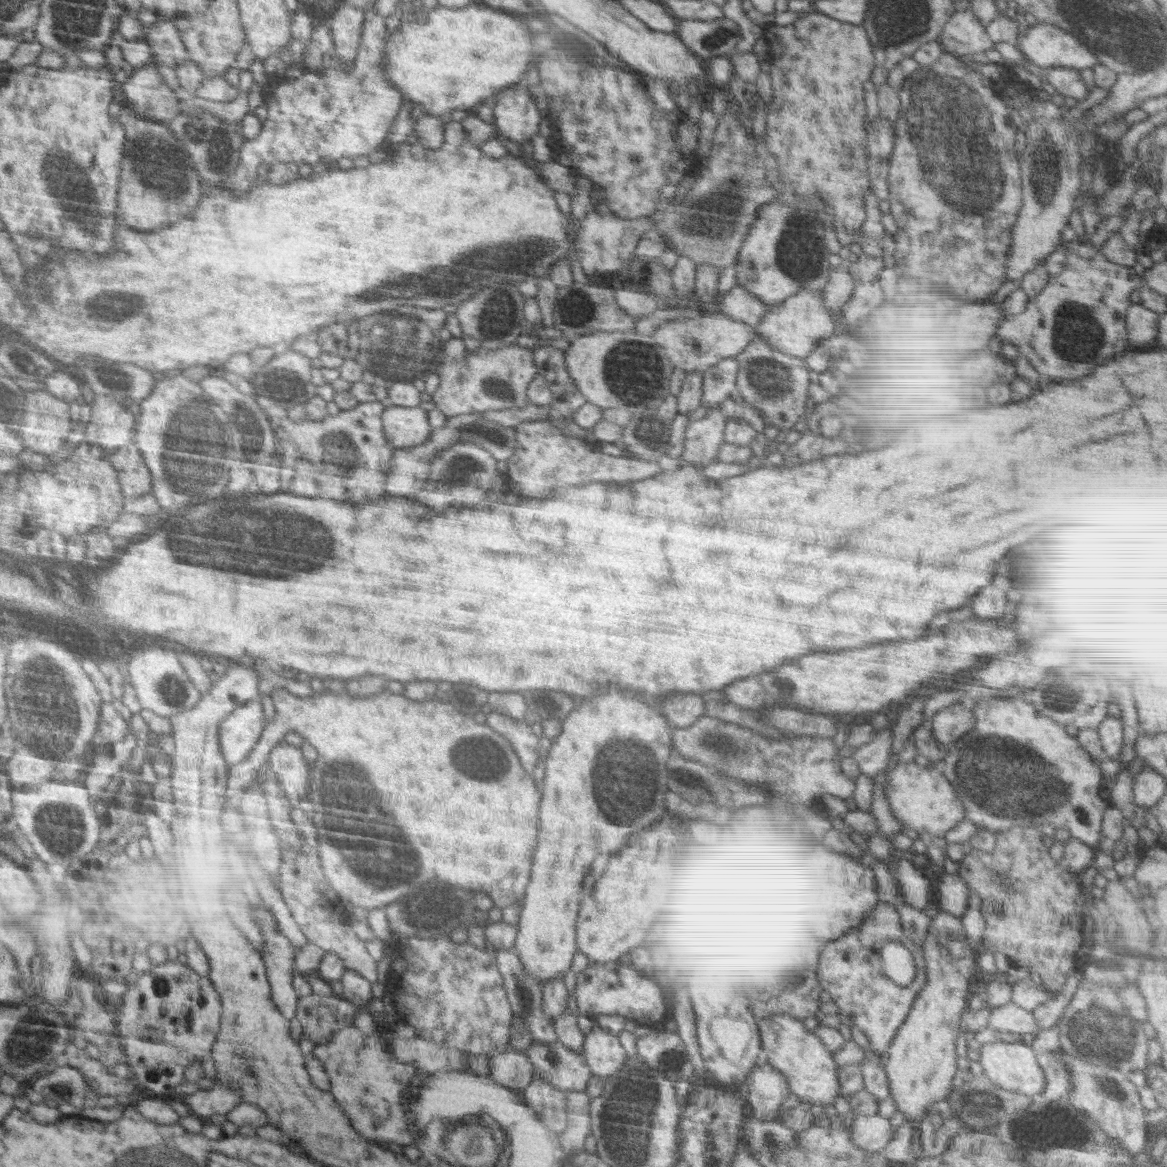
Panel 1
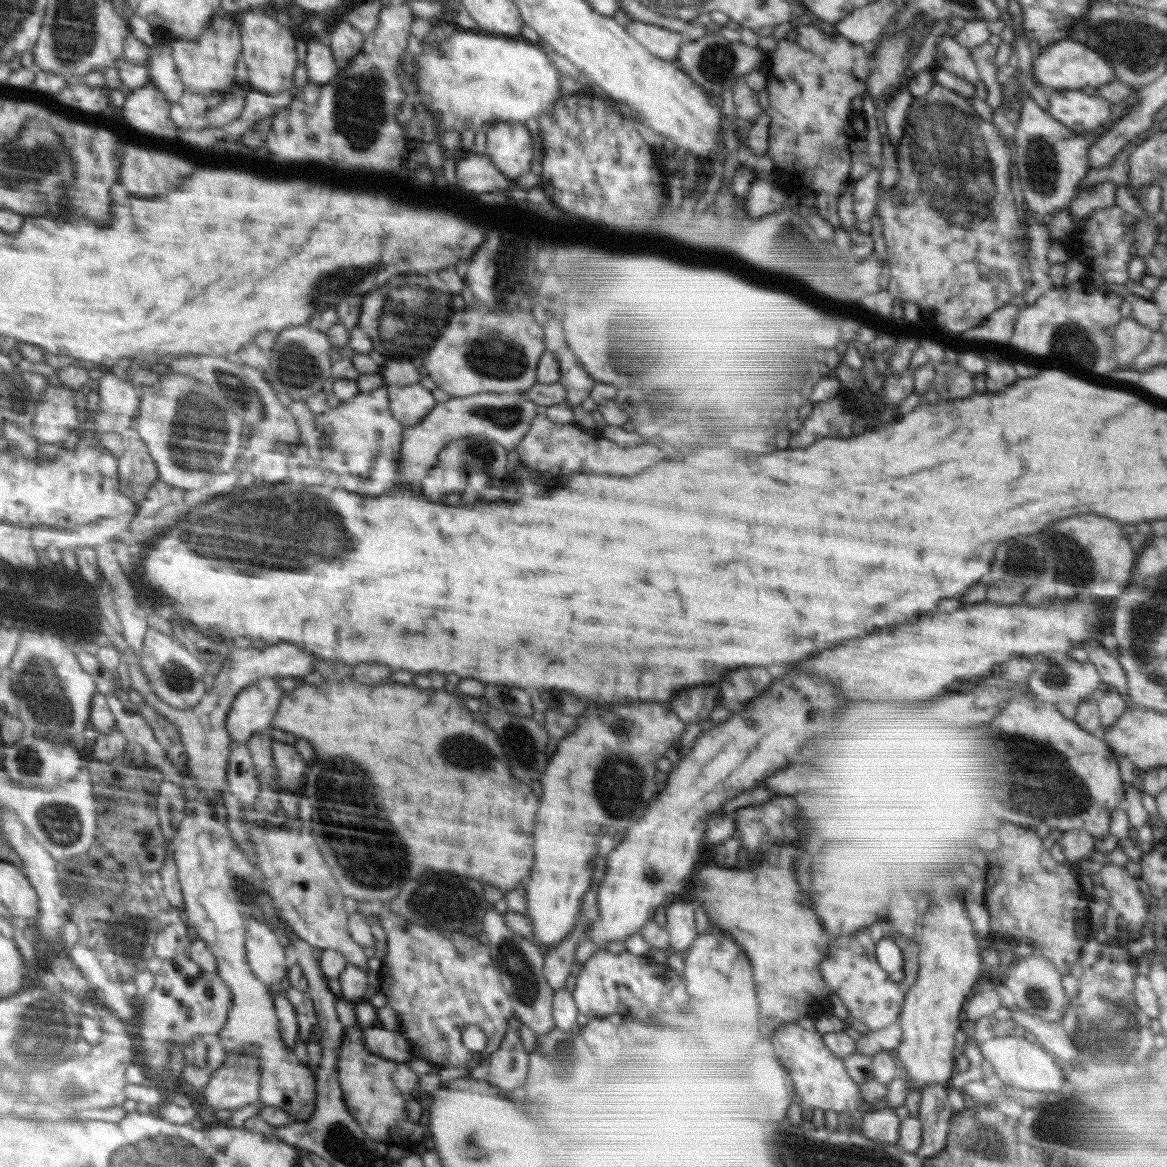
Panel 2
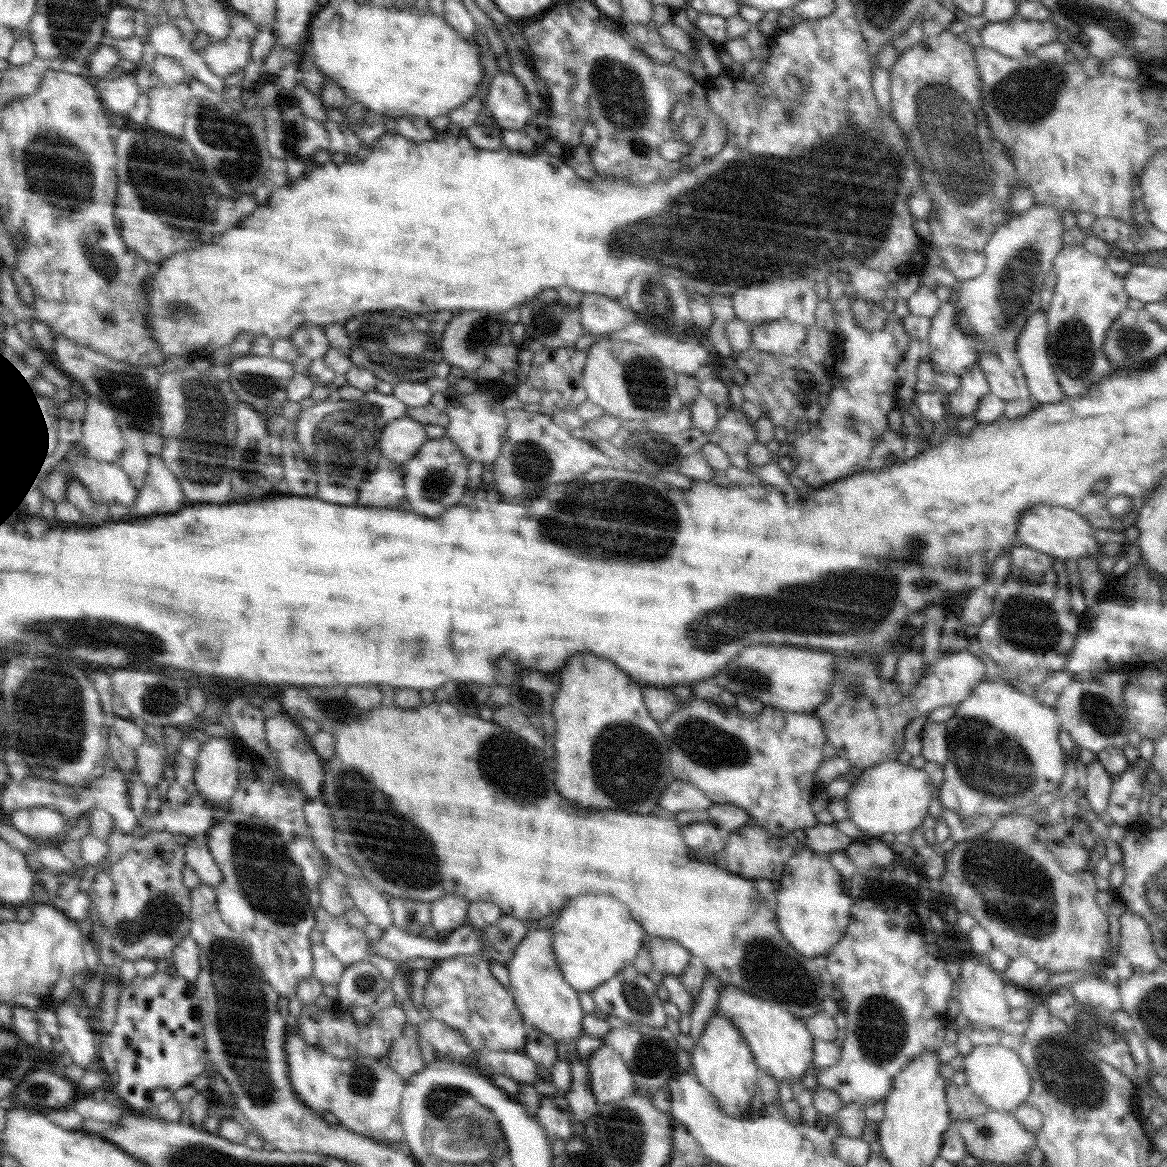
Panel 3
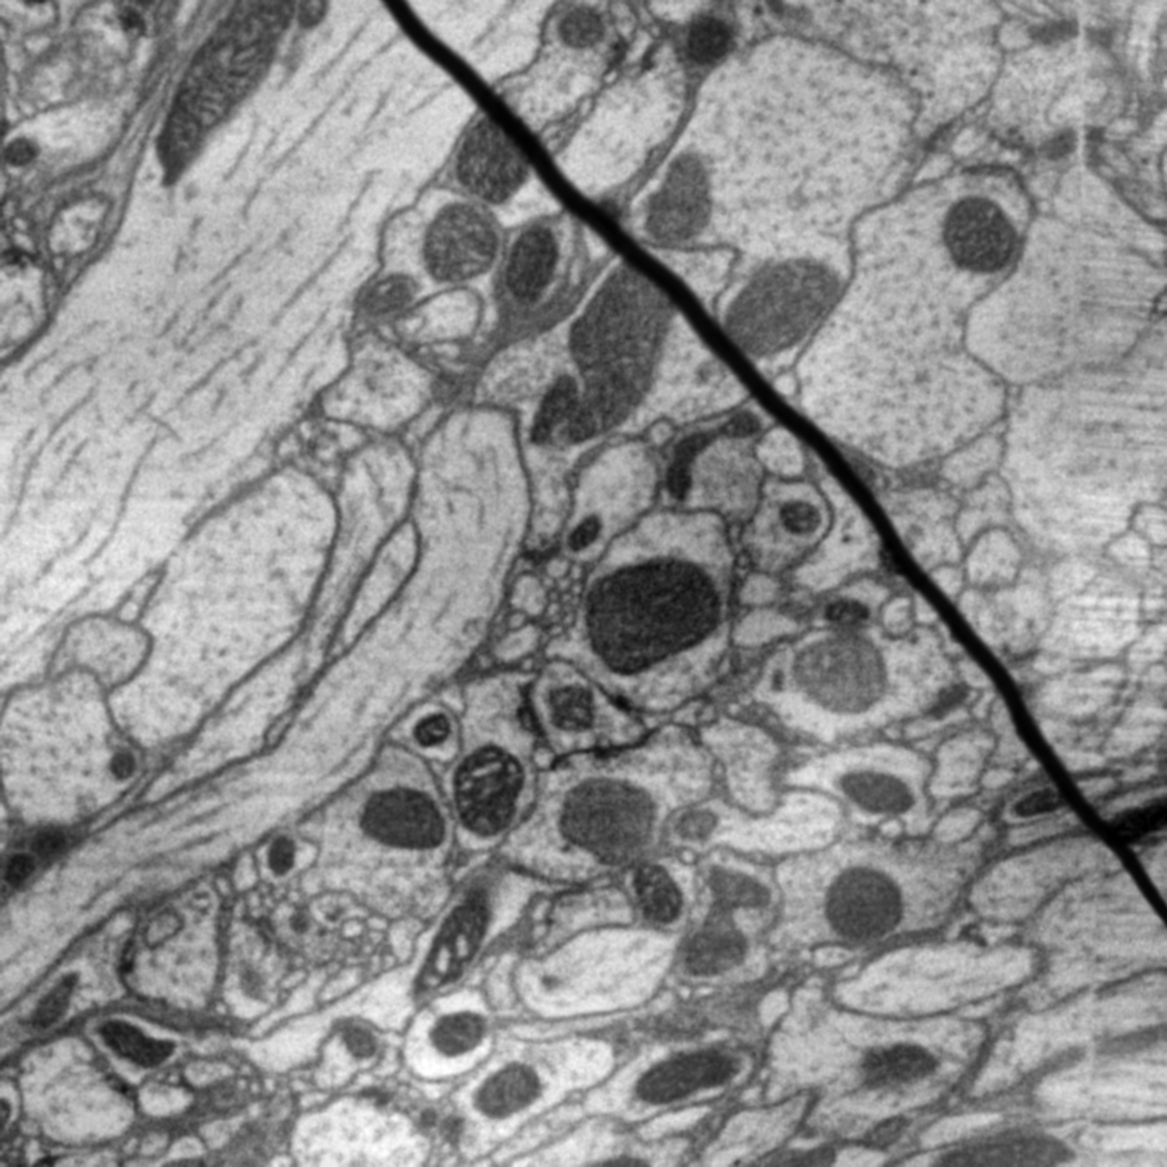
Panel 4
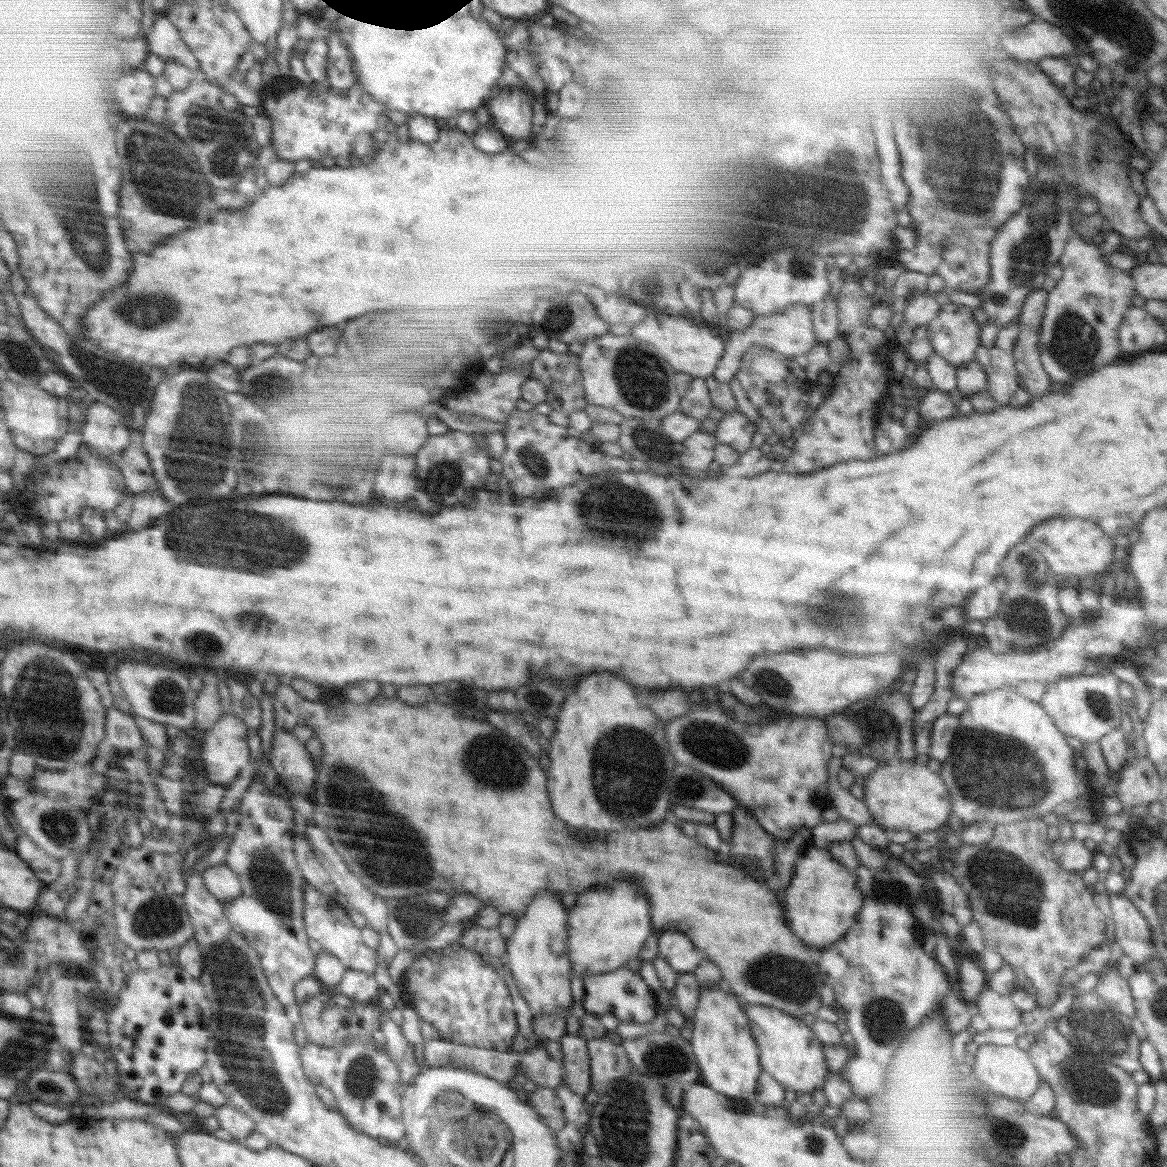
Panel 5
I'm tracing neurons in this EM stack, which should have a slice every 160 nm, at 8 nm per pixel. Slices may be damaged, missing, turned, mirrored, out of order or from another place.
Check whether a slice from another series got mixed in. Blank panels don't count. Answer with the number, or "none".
4

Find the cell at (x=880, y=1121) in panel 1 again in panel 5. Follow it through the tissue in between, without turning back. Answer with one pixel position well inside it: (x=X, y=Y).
(x=863, y=1145)

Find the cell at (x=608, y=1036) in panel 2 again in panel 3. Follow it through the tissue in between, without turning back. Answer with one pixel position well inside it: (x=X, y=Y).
(x=612, y=1080)

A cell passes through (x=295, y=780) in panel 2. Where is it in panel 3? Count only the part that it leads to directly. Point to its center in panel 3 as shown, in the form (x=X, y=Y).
(x=295, y=757)

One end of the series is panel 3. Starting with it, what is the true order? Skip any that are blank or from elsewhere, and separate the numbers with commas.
3, 5, 1, 2

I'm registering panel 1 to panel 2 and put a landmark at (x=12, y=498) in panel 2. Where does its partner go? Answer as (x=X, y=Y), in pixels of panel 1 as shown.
(x=10, y=507)

